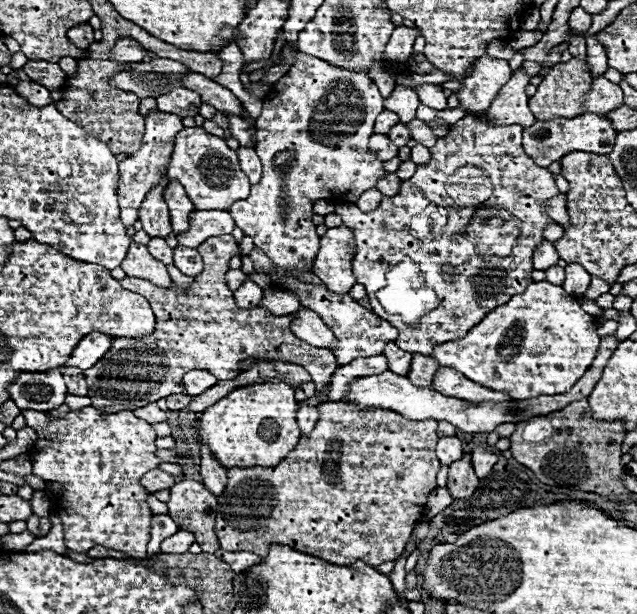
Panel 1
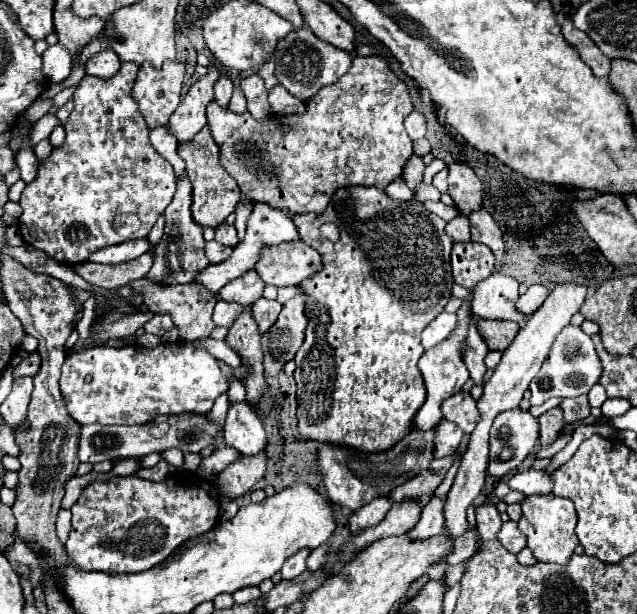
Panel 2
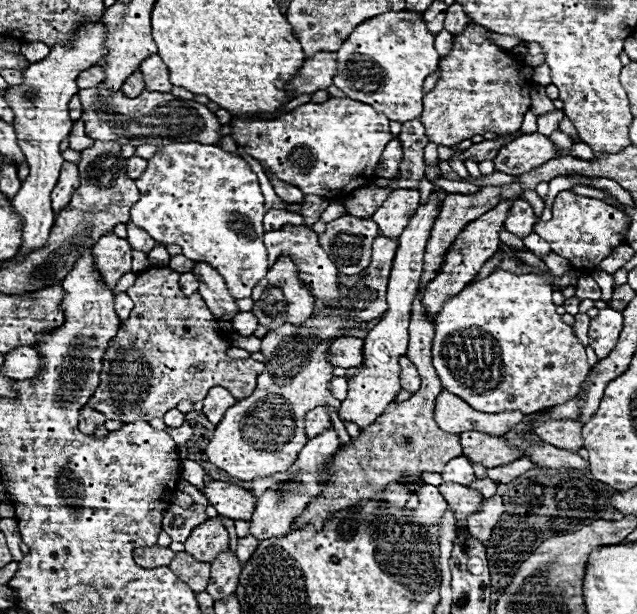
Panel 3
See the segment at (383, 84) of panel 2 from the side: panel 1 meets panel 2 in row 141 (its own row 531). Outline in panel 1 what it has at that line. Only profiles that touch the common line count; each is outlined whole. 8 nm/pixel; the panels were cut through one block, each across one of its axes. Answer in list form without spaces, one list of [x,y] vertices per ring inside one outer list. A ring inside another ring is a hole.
[[[322,402],[316,406],[320,418],[316,422],[316,428],[302,436],[296,450],[292,450],[286,458],[280,460],[280,464],[272,466],[272,468],[262,468],[262,466],[254,466],[254,468],[230,468],[228,470],[228,486],[222,492],[222,496],[218,498],[218,516],[216,516],[216,538],[218,544],[224,552],[254,552],[258,556],[266,556],[270,544],[288,544],[298,552],[306,552],[312,556],[318,556],[322,560],[328,560],[330,564],[338,564],[338,566],[350,566],[358,560],[366,562],[368,566],[378,566],[382,562],[388,560],[396,560],[400,558],[400,554],[404,552],[404,546],[412,534],[412,526],[416,524],[416,520],[422,516],[424,512],[424,504],[428,500],[428,494],[436,488],[436,474],[440,470],[440,460],[436,458],[434,446],[438,442],[436,436],[436,420],[408,420],[404,416],[398,416],[396,412],[388,412],[382,408],[354,408],[354,404],[338,404],[338,402]]]

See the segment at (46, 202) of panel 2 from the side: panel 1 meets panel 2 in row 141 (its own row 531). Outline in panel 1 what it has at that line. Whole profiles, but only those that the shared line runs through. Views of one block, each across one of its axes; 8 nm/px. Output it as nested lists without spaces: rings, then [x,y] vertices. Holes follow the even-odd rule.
[[[92,406],[68,412],[64,418],[48,418],[44,412],[36,410],[22,410],[22,416],[26,418],[26,426],[34,428],[38,434],[36,444],[30,448],[32,474],[42,480],[60,482],[64,488],[64,494],[56,498],[52,510],[62,518],[66,546],[74,552],[86,554],[90,548],[100,544],[120,550],[132,558],[146,558],[152,510],[146,504],[148,492],[138,484],[138,476],[142,476],[142,472],[148,472],[150,468],[158,468],[158,464],[162,462],[154,456],[156,432],[152,430],[152,426],[146,420],[136,418],[130,410],[104,414]]]

